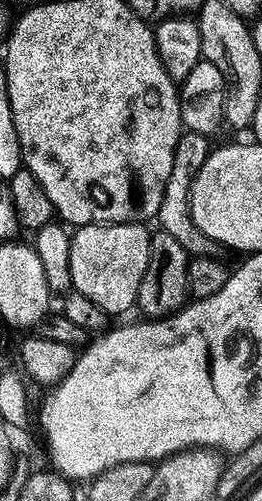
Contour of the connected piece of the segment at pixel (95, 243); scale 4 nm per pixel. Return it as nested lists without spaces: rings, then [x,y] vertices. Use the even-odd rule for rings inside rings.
[[[145,223],[141,224],[84,224],[73,229],[70,238],[70,269],[72,270],[72,278],[70,279],[73,291],[84,294],[84,298],[92,298],[92,302],[96,302],[96,306],[100,306],[100,310],[104,310],[107,317],[114,318],[121,312],[126,312],[129,308],[133,309],[138,302],[138,291],[140,290],[140,282],[144,278],[144,270],[148,270],[148,258],[150,257],[150,238],[151,229]]]

